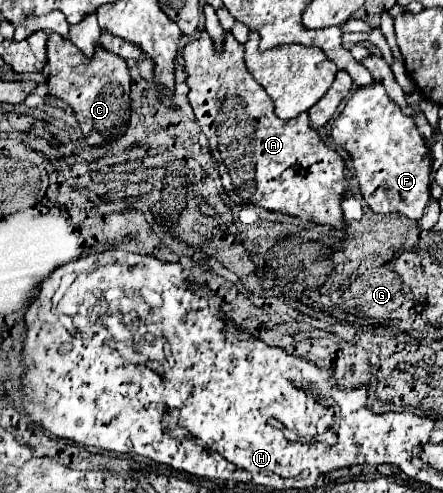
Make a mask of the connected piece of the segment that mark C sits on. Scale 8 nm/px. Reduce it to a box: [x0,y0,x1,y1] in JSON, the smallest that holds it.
[48,33,130,147]

